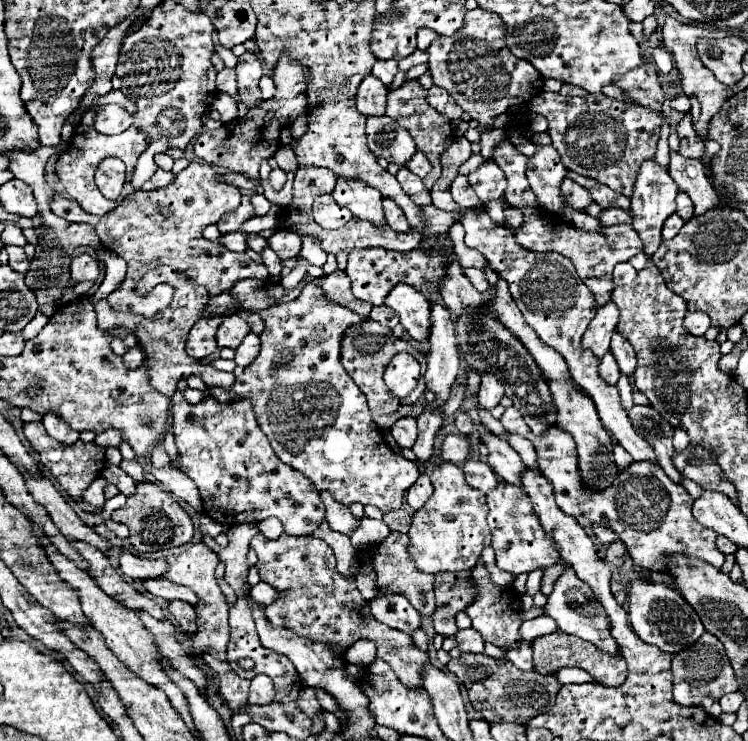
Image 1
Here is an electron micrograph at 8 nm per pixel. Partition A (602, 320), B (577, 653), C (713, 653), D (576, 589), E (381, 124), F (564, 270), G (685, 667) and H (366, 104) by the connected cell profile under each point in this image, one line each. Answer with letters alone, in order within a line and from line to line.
A
B
C G
D
E
F
H

